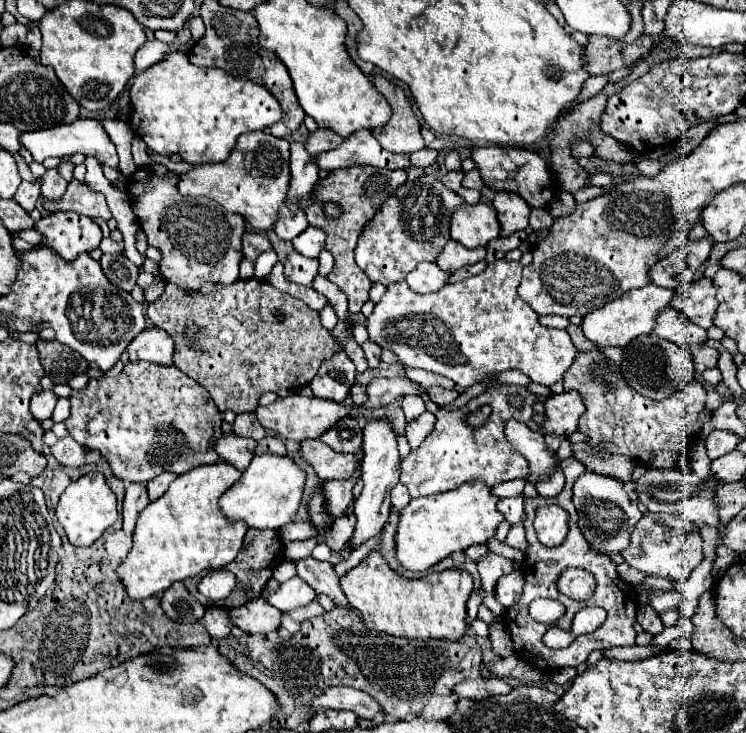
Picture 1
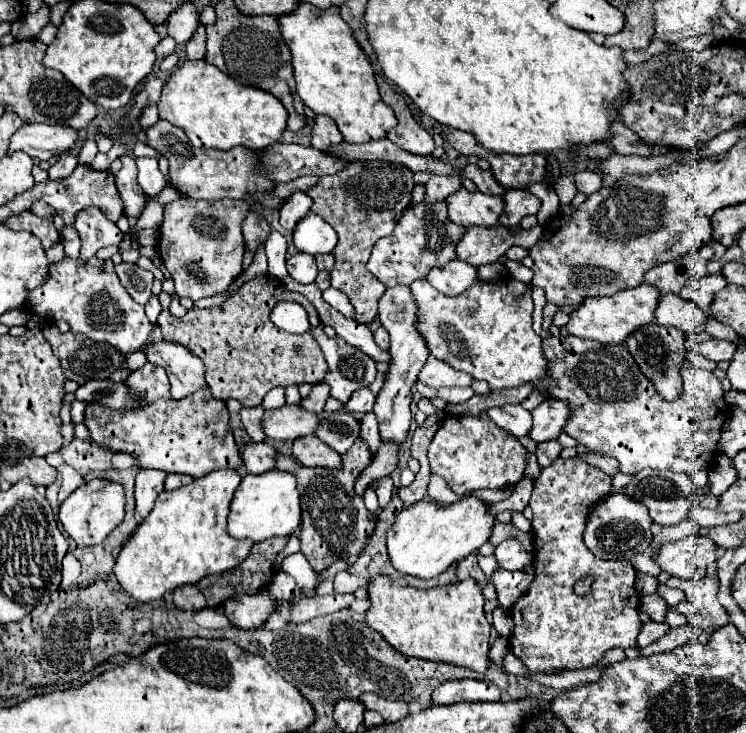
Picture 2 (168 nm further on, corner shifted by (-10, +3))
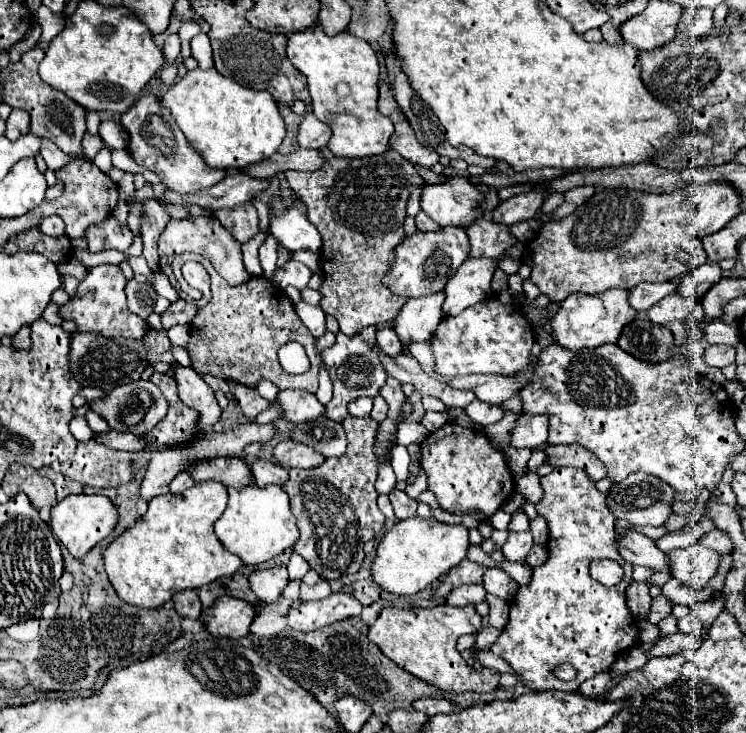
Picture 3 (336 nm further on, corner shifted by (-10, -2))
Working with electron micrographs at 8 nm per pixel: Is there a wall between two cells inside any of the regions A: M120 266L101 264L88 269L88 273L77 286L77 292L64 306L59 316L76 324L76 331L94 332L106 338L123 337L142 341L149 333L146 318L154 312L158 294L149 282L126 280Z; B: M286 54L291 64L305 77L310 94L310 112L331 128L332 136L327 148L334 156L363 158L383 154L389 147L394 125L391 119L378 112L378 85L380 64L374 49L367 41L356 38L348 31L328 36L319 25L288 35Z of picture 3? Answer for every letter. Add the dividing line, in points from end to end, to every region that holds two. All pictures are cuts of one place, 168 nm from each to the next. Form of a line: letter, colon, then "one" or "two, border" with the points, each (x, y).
A: two, border (128, 280), (123, 289), (126, 304), (133, 312), (145, 319)
B: one

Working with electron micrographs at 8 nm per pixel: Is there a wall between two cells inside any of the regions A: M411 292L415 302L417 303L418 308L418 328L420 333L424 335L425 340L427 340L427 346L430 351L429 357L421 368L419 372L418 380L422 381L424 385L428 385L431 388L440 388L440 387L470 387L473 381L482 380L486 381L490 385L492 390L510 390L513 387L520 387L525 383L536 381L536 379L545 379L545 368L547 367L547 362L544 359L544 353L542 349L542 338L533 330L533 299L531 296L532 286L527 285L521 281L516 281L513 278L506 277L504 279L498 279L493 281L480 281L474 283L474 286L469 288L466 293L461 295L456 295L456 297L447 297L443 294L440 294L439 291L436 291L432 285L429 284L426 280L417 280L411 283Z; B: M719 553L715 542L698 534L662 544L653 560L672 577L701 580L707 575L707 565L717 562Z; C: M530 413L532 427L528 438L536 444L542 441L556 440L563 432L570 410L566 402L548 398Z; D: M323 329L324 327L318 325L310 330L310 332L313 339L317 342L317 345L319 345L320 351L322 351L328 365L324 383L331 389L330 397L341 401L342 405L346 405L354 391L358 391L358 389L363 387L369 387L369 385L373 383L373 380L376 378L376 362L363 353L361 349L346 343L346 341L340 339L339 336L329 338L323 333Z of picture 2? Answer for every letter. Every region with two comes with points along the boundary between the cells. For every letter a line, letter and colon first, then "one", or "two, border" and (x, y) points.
A: two, border (430, 354), (444, 360), (456, 370), (467, 372), (476, 379)
B: one
C: one
D: one

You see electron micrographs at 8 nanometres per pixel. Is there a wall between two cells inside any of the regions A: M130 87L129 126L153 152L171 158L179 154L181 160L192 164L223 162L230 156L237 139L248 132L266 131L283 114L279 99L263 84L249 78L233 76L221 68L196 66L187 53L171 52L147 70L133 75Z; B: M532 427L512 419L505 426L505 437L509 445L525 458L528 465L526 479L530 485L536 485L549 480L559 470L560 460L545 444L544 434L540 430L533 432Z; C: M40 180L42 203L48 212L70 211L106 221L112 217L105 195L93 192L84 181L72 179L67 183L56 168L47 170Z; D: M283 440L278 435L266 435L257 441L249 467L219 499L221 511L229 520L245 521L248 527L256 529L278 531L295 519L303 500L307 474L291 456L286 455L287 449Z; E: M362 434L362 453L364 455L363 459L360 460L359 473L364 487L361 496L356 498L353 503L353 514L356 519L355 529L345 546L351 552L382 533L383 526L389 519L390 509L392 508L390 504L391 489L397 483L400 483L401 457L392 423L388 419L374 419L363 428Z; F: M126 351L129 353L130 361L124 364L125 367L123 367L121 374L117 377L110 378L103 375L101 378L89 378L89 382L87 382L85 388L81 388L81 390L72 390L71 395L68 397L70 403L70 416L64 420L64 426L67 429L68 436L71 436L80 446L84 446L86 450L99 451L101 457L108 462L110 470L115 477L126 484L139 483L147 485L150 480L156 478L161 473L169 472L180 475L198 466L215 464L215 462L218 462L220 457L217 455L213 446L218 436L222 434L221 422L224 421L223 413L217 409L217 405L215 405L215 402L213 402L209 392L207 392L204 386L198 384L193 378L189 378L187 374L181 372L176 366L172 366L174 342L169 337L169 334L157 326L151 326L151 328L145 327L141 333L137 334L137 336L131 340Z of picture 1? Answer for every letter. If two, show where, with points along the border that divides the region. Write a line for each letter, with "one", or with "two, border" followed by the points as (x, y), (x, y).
A: one
B: one
C: two, border (68, 183), (63, 196), (59, 200), (44, 199)
D: two, border (254, 455), (264, 452), (285, 455)
E: one
F: two, border (130, 361), (147, 359), (157, 363), (171, 364)

